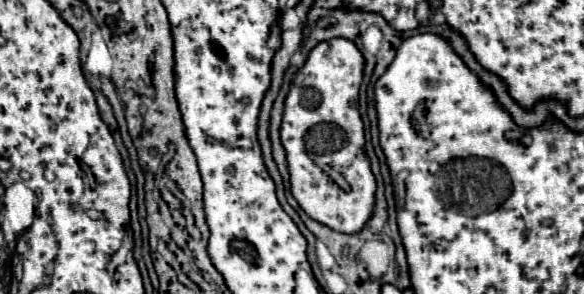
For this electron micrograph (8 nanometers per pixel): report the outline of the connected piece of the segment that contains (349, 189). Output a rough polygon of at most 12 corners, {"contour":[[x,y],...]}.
{"contour":[[355,42],[317,44],[285,100],[291,192],[357,234],[377,180]]}

